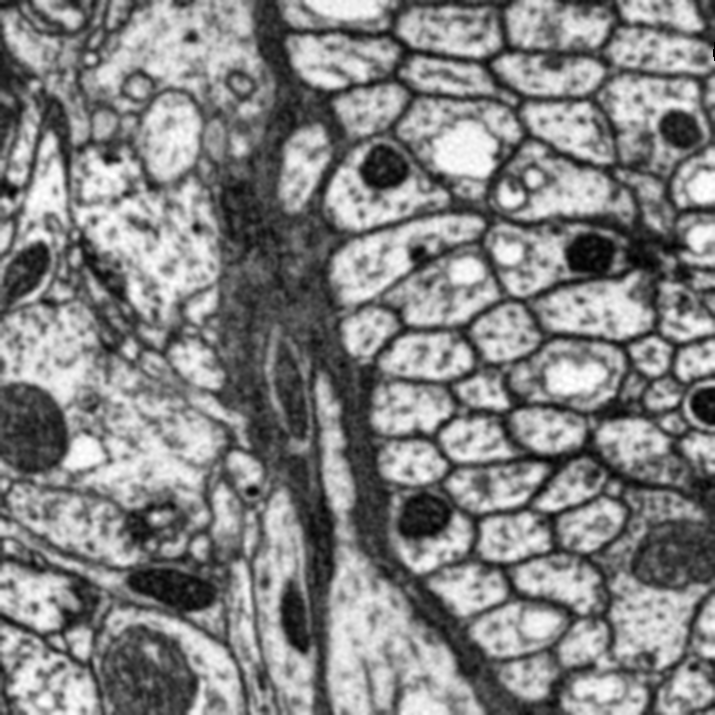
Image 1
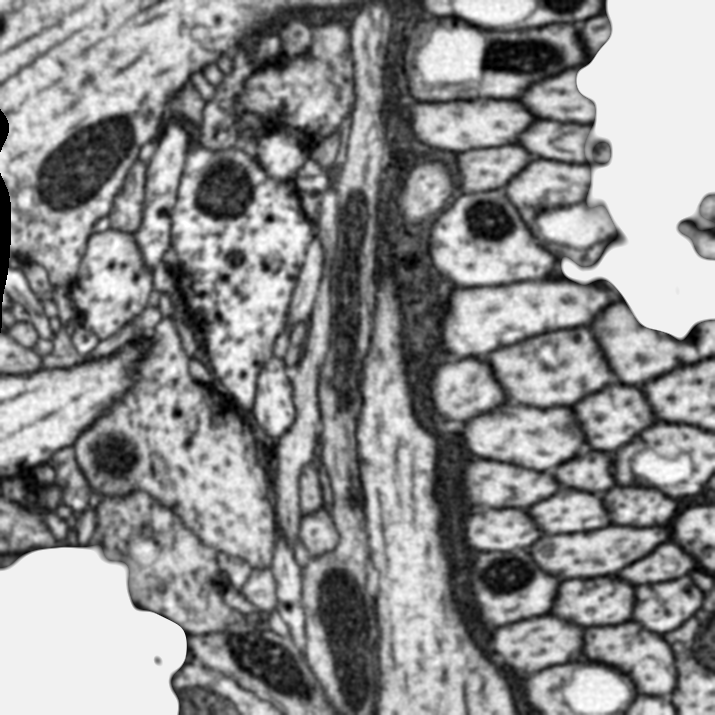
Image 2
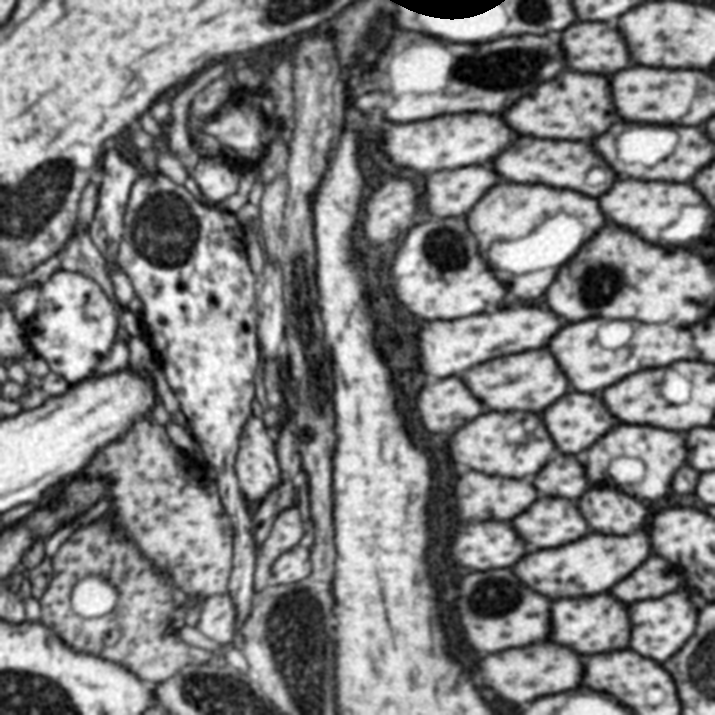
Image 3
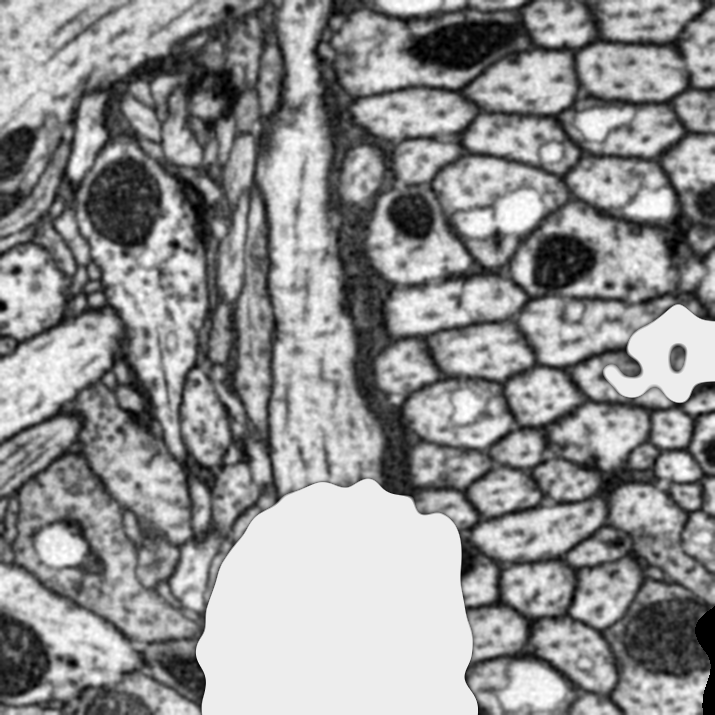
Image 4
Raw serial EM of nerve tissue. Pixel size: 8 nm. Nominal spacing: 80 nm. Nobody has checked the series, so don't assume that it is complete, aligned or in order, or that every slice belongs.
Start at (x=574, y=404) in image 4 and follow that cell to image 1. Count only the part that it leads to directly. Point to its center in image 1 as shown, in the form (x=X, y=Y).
(x=507, y=332)

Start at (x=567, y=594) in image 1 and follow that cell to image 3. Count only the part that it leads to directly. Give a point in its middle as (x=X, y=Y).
(x=650, y=691)

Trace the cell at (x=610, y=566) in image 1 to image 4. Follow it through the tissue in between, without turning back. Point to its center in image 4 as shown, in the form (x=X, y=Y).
(x=676, y=657)

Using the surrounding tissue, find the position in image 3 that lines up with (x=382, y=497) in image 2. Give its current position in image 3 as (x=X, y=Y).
(x=360, y=528)

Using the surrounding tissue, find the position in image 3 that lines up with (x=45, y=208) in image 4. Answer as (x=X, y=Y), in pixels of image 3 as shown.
(x=87, y=237)

